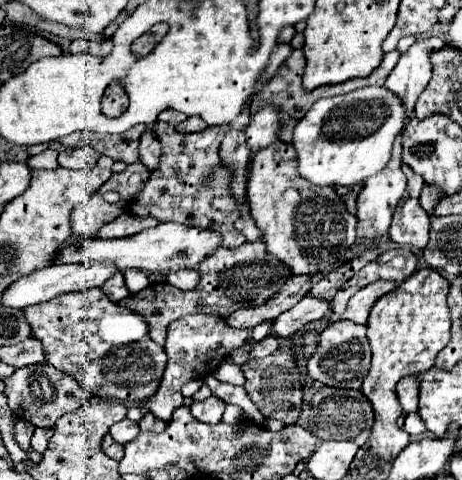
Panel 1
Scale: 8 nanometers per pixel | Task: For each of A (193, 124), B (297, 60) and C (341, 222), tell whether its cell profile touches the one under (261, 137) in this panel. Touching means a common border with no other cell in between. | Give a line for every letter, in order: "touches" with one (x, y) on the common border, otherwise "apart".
A: apart
B: touches (267, 105)
C: touches (266, 146)

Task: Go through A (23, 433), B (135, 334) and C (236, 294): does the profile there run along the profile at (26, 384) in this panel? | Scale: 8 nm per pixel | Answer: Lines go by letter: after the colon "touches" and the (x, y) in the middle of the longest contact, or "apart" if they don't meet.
A: touches (26, 421)
B: touches (71, 376)
C: apart

